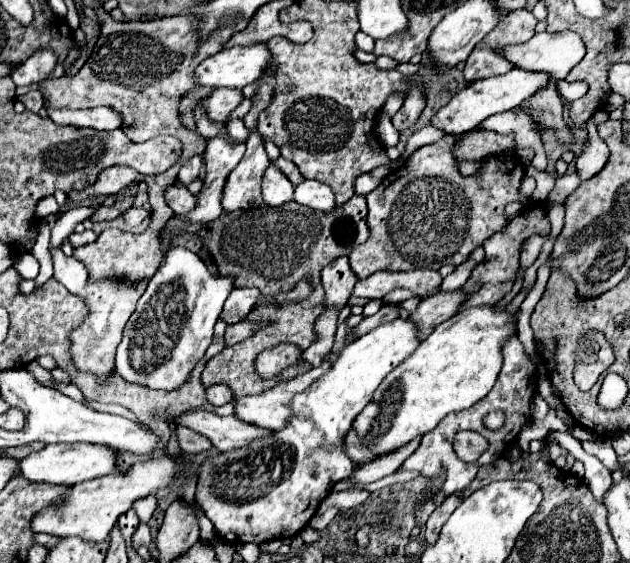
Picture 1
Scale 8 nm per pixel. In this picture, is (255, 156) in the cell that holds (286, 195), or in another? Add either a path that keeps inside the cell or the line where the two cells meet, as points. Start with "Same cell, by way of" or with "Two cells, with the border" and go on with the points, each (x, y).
Two cells, with the border (263, 204), (261, 184), (266, 169), (268, 169), (268, 167), (272, 163)

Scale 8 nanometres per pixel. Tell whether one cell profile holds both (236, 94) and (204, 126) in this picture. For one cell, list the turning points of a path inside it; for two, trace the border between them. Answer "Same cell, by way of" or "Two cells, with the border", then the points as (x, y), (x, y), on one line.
Two cells, with the border (203, 99), (203, 102), (205, 103), (205, 112), (207, 113), (207, 116), (212, 121), (222, 122), (223, 124), (225, 124)

